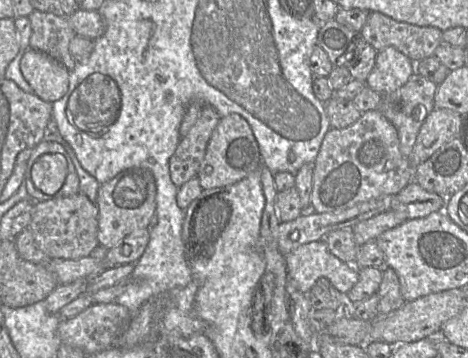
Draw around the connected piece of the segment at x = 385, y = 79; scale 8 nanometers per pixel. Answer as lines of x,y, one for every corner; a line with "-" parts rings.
394,47
377,51
375,64
365,84
380,95
388,95
402,87
415,72
412,60

